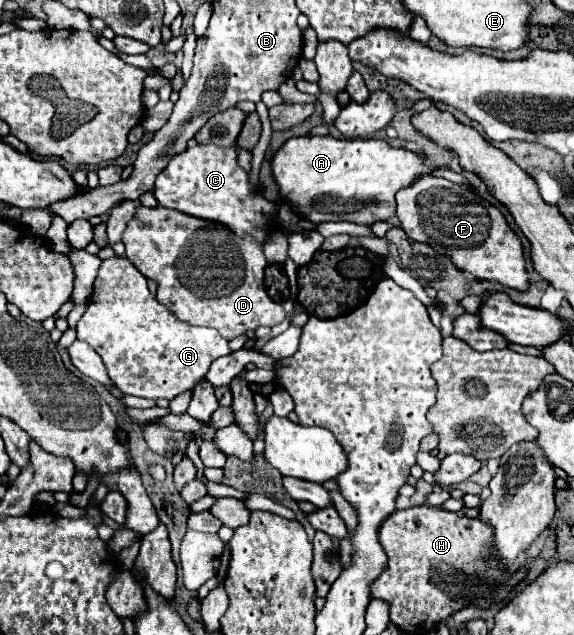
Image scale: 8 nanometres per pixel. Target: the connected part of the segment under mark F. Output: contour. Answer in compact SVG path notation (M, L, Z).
M418 177L414 185L396 193L396 215L404 233L420 243L432 245L436 253L448 255L454 265L478 279L492 279L518 291L528 289L522 243L508 227L502 213L472 189L438 177Z

